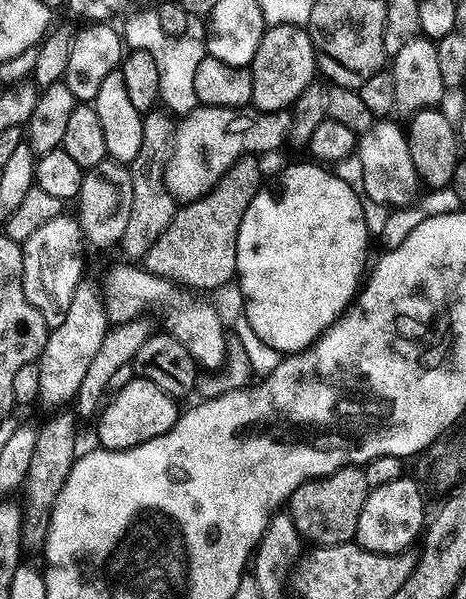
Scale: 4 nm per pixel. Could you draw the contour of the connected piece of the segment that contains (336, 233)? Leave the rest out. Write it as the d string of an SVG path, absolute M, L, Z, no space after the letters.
M307 163L282 169L269 188L261 186L256 191L242 214L236 239L236 276L244 295L243 319L261 340L281 354L303 352L341 316L355 301L369 263L370 235L361 193L325 165Z

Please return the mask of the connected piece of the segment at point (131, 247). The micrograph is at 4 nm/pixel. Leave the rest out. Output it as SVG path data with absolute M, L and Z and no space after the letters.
M153 110L143 113L143 117L142 147L138 150L138 158L134 158L130 165L134 202L130 206L126 234L122 234L118 245L128 255L125 257L132 262L139 261L148 253L150 246L163 234L166 226L170 226L178 207L172 189L164 181L166 166L172 160L172 148L176 145L177 121L168 110Z

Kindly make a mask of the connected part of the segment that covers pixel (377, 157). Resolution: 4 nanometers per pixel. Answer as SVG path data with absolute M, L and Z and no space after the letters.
M377 119L370 126L370 130L359 133L354 155L361 164L363 195L393 210L411 205L421 191L422 181L414 170L414 162L410 158L405 129L401 125L399 128L392 120L394 119Z

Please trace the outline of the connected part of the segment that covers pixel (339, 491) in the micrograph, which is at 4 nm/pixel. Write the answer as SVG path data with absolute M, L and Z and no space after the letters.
M363 467L340 468L329 476L319 476L298 486L286 501L286 511L305 541L313 540L311 543L316 546L347 544L355 541L358 514L362 514L369 491Z

